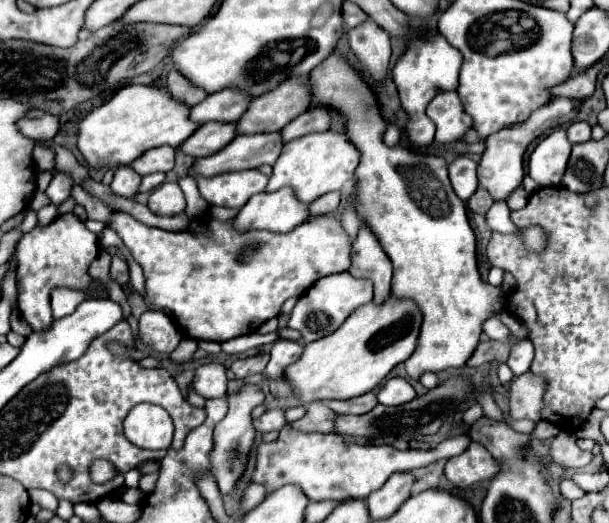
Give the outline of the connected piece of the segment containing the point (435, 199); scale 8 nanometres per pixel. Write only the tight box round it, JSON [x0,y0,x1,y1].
[310,49,504,379]

